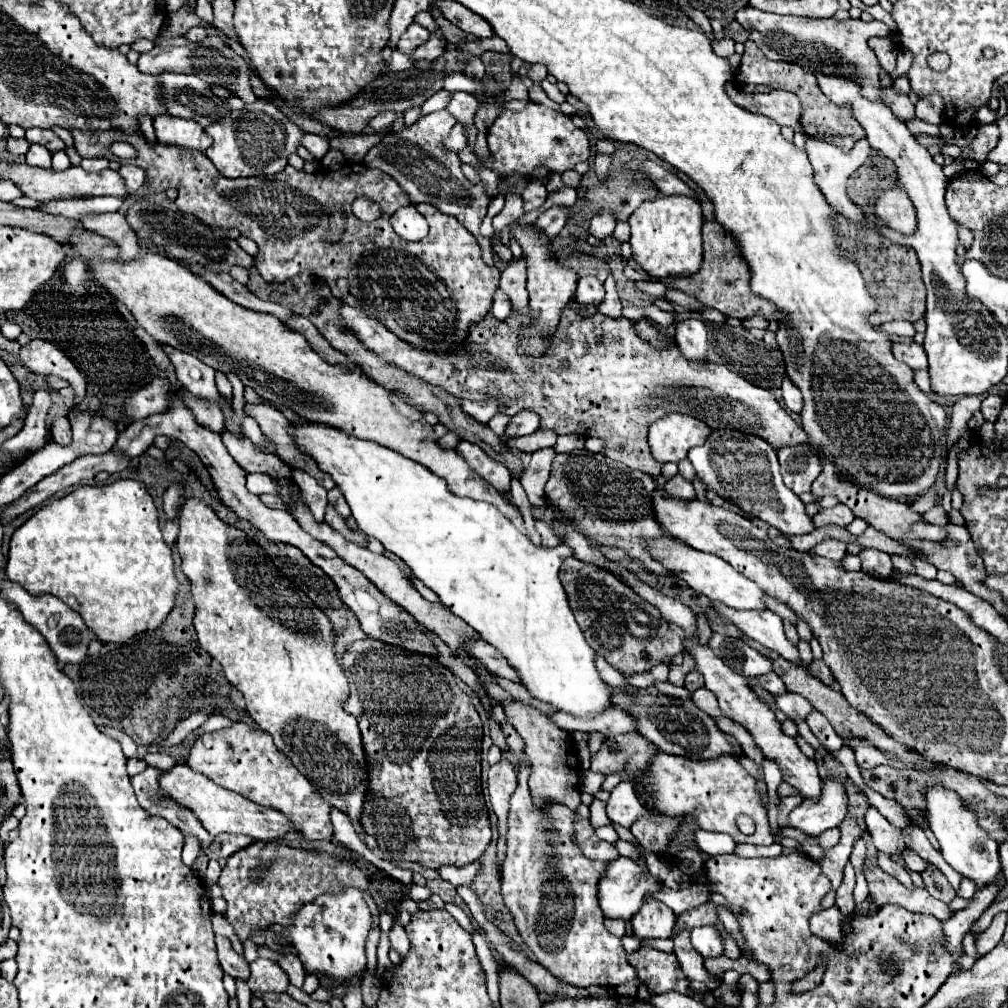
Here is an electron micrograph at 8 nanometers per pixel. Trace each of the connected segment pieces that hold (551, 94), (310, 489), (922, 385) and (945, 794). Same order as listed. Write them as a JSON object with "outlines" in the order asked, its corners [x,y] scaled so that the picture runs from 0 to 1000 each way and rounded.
{"outlines":[[[[543,78],[537,81],[537,86],[542,91],[543,95],[554,103],[562,100],[562,95],[556,91],[552,83],[546,82]]],[[[296,464],[292,466],[290,476],[296,480],[300,496],[306,502],[306,506],[312,510],[312,516],[321,518],[321,504],[325,500],[323,486],[308,470],[304,470],[302,466],[296,466]]],[[[911,367],[909,369],[909,373],[907,373],[907,379],[909,379],[909,383],[917,389],[917,391],[927,391],[925,389],[925,385],[923,385],[923,371],[921,371],[921,367]]],[[[921,782],[917,784],[919,798],[921,798],[921,812],[923,823],[927,825],[929,833],[933,835],[933,845],[937,853],[954,869],[964,873],[970,881],[982,879],[990,875],[992,869],[992,853],[990,853],[990,837],[970,821],[968,810],[960,804],[954,794],[944,784],[937,782]]]]}

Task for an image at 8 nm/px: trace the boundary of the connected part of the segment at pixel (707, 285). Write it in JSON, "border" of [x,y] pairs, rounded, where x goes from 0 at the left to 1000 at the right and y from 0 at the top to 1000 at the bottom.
{"border":[[[702,220],[696,236],[698,236],[696,266],[687,274],[677,274],[677,276],[663,274],[663,276],[655,276],[655,280],[663,282],[665,286],[673,286],[683,294],[688,294],[698,304],[710,306],[718,313],[724,313],[724,315],[738,317],[744,313],[756,313],[760,317],[770,317],[772,308],[768,308],[768,304],[764,304],[764,300],[760,300],[758,296],[752,296],[744,288],[744,284],[742,284],[744,268],[740,268],[740,260],[736,260],[736,256],[732,256],[732,248],[728,248],[728,240],[724,240],[724,236],[720,236],[716,224]]]}

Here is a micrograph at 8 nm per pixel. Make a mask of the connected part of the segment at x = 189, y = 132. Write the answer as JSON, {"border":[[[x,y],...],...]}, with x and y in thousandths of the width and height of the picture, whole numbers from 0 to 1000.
{"border":[[[153,117],[153,129],[157,141],[163,145],[177,145],[196,151],[204,151],[210,145],[210,137],[196,123],[183,117]]]}

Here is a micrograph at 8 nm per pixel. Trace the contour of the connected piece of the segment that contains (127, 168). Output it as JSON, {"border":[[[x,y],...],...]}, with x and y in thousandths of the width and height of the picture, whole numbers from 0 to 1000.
{"border":[[[131,163],[119,165],[119,173],[121,173],[121,177],[125,179],[125,185],[127,185],[129,188],[137,188],[137,187],[141,187],[143,181],[145,181],[145,171],[143,171],[141,167],[137,167],[137,165],[131,165]]]}

